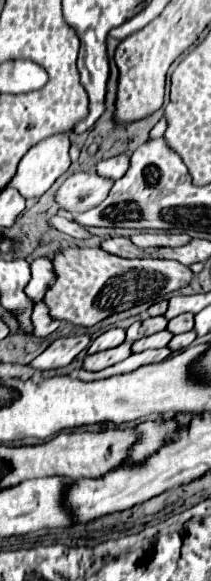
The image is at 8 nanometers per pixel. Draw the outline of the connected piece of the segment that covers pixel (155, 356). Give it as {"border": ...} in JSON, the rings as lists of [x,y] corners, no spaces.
{"border":[[[159,348],[159,350],[147,350],[147,352],[139,352],[139,354],[131,354],[127,360],[111,366],[111,368],[105,368],[105,370],[99,370],[99,372],[87,372],[87,370],[79,370],[77,378],[83,380],[83,382],[93,382],[93,380],[103,380],[103,378],[111,378],[111,376],[117,376],[117,374],[125,374],[125,372],[133,372],[137,370],[139,366],[145,366],[145,364],[153,364],[153,362],[161,362],[169,356],[169,348]]]}

